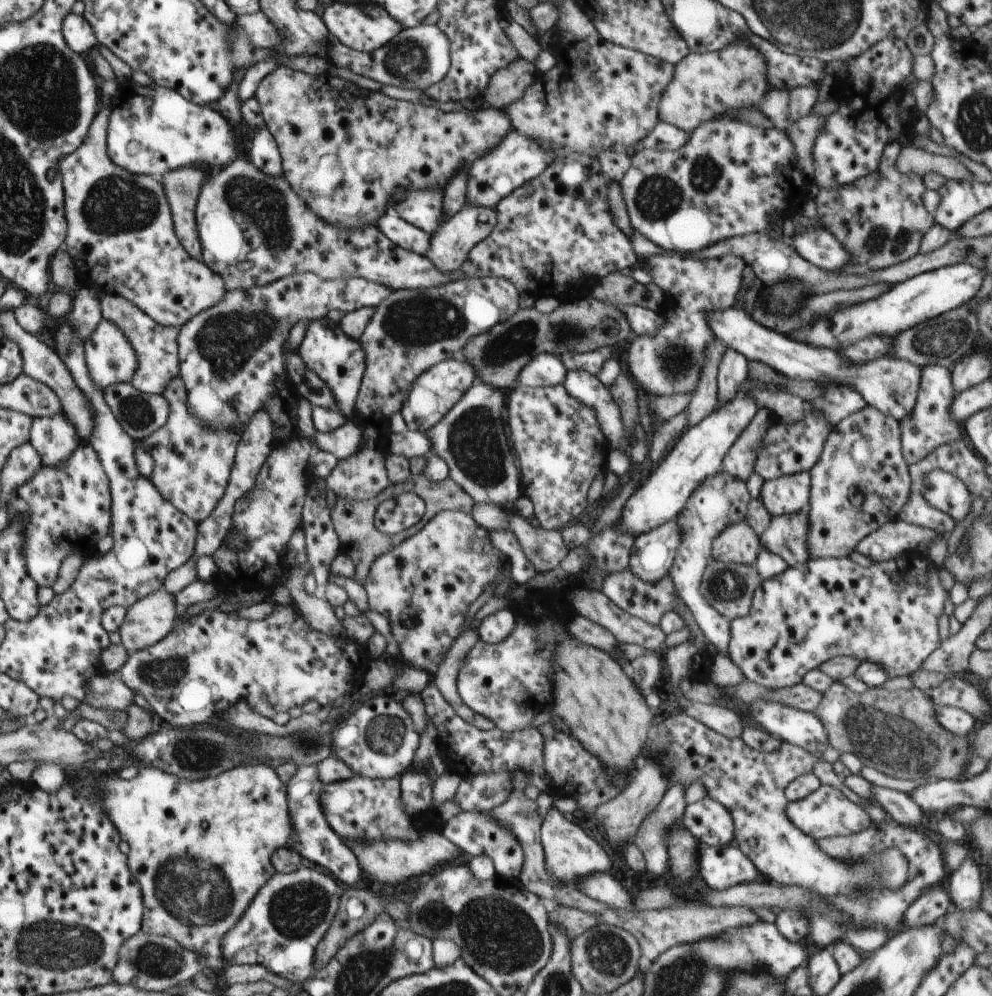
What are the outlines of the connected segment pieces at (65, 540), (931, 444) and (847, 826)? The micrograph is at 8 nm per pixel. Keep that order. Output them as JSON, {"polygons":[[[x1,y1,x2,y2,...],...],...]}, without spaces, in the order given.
{"polygons":[[[88,443,78,447,64,465,52,469,43,466,28,482,18,487,15,495,12,494,9,500,10,510,7,512,9,520,20,515,20,519,24,519,27,524,26,544,23,545,23,551,29,575,43,587,50,587,57,582,61,564,67,556,72,556,73,552,78,552,85,558,91,554,97,556,96,544,101,538,110,534,112,528,113,516,110,514,112,512,112,482,105,472,104,463]],[[926,365,921,368,920,386,912,414,899,421,902,454,911,465,928,456,937,446,962,439,959,427,949,408,955,398,951,371,942,365]],[[820,785,805,799,794,801,787,806,788,818,806,835,815,841,828,837,845,837,866,830,871,825,871,816,858,804,847,799,838,789]]]}

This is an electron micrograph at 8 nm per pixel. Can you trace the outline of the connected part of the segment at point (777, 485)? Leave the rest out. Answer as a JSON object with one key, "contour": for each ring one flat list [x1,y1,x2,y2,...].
{"contour":[[809,471,768,479,761,488,760,499,772,517,791,515,807,508,810,487]]}

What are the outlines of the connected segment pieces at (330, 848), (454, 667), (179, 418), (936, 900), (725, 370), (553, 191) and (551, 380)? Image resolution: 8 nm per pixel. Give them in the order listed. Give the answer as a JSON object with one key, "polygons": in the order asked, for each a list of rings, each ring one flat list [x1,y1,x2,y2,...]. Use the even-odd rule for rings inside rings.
{"polygons":[[[300,765,297,767,296,774,286,785,287,805,293,825,291,849,296,851,301,858,306,858,306,860,326,868,325,870,328,870,332,876,337,876,336,880,344,882,344,888,352,887,360,876,361,866,350,847,343,843,343,840,326,822,319,799,324,784,322,784,318,775,316,765]],[[469,625,466,630,461,632,461,636,454,641,437,670,432,673,434,677,434,683,432,684,438,687,446,702,452,706,457,715,460,715,466,722,473,724,476,728,489,731,496,727,495,724,466,706,457,689,457,678,462,661,478,641,477,630]],[[180,376,166,387,162,395,169,402,168,420,162,428,142,440,143,447,154,459,149,479,163,499,200,523,210,516,224,496,242,433,236,433,235,429,212,430,190,412,188,390]],[[945,885,932,886,925,890,905,912,903,923,905,929,934,925,947,914,952,906,949,892]],[[728,347,717,374,717,408,738,397,740,386,749,374,748,359]],[[570,153,563,159,554,159,541,175,538,175,534,180,529,180,522,187,518,187,514,192,502,198,496,205,497,223,495,224,495,228,468,253,467,259,462,266,464,276,470,278,502,277,511,281,518,288,519,292,532,294,535,298,556,297,562,303,566,304,574,302,580,291,579,285,588,283,598,284,602,280,602,277,605,277,608,273,621,272,627,274,633,267,639,268,640,261,633,249,631,240,617,227,609,210,609,200,607,197,609,186,610,180,601,171,600,161,594,156,585,155,584,153]],[[546,352,535,356,519,372,518,379,529,387,549,387,563,384,567,371,559,356]]]}

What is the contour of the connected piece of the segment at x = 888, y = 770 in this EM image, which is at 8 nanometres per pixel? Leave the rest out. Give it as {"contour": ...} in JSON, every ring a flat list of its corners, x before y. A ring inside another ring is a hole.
{"contour":[[913,686,911,689,899,689,897,691,887,691,881,687,868,687,866,692,861,693,848,689,848,700,844,700,844,702,836,702,836,700,830,700,830,698,826,699,826,693,824,693,821,703,813,713,821,720,821,723,827,730,829,746,836,748,836,750,839,750,840,753,855,753,861,759,862,764,865,765,866,768,875,768,878,770,878,772,885,773,886,776,897,777,898,780,924,781,927,779,927,777,958,780,959,778,963,778,965,776,964,770,966,766,964,766,964,764,966,764,966,754,971,748,971,736,959,737,958,735,948,732,945,728,942,728,942,725,935,717,935,709,936,706,928,694,915,686]]}

